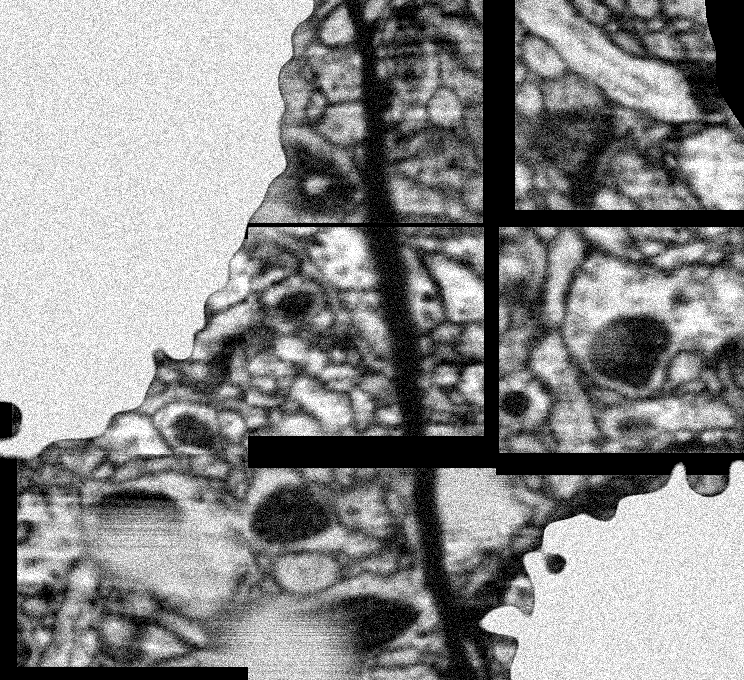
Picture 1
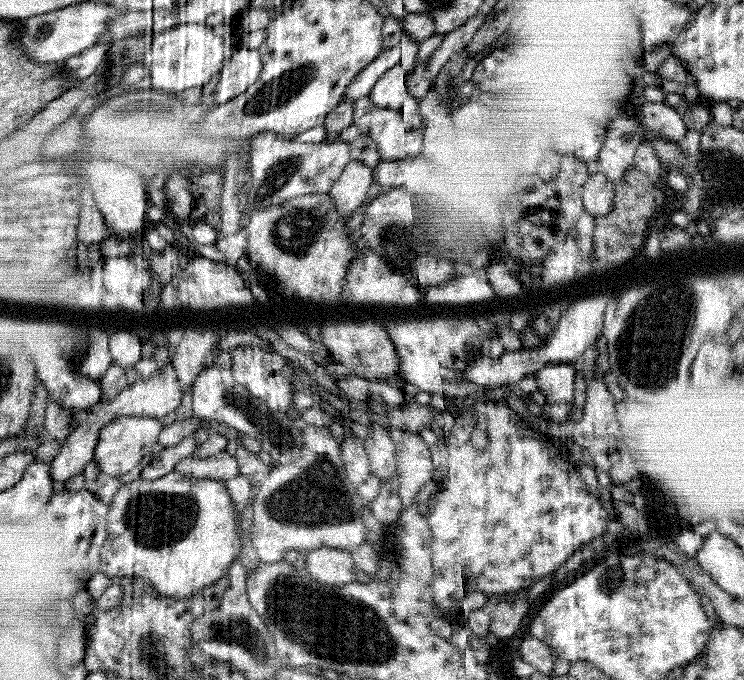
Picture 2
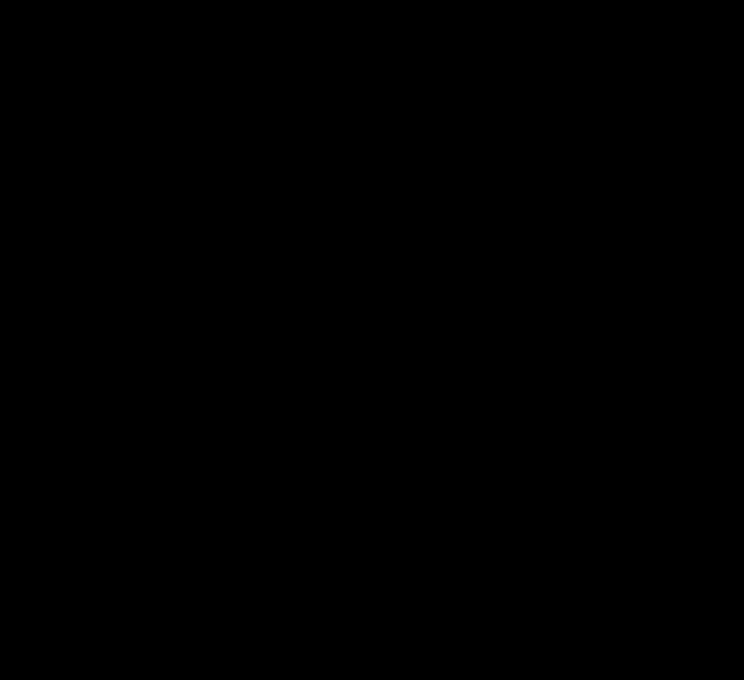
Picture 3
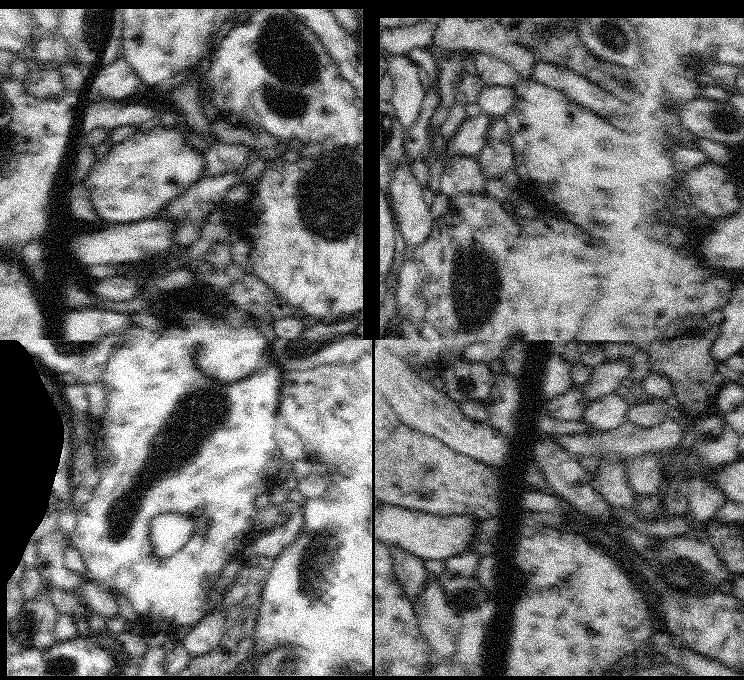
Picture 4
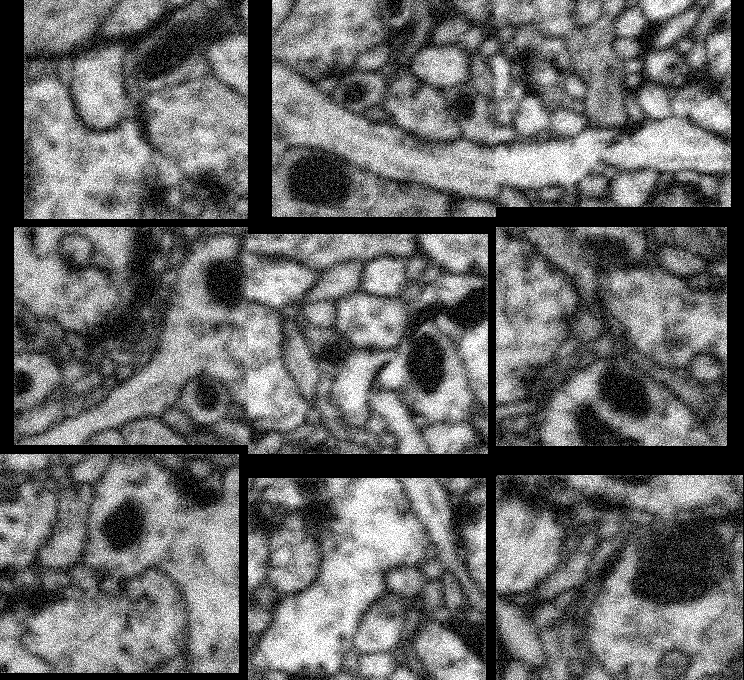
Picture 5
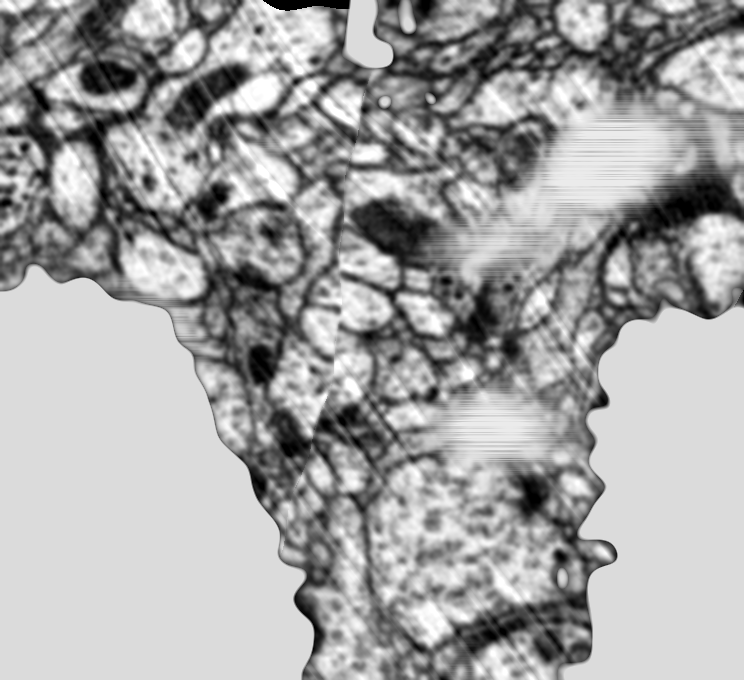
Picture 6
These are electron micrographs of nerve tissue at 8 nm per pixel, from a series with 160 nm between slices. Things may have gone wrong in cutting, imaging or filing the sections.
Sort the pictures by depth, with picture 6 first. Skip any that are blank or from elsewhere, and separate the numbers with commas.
6, 2, 1, 5, 4

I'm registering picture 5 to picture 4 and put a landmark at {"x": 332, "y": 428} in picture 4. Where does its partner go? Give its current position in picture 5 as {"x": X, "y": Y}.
{"x": 208, "y": 139}

